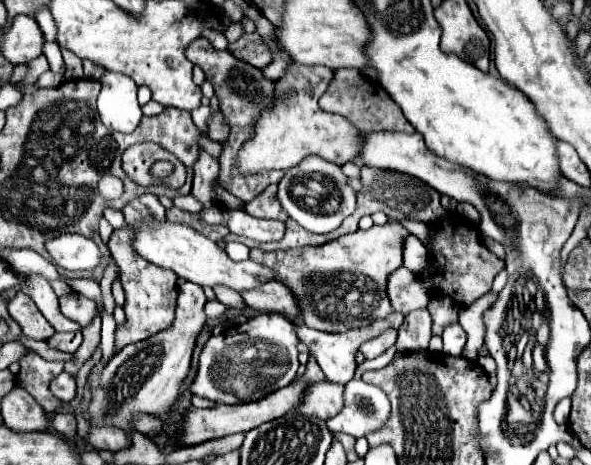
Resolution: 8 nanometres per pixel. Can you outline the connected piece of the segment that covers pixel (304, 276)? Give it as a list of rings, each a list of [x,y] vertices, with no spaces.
[[[387,222],[383,226],[371,226],[369,230],[357,230],[315,248],[275,252],[253,248],[251,260],[271,268],[275,280],[291,290],[299,304],[299,314],[309,328],[347,332],[371,326],[393,314],[387,296],[387,280],[403,264],[401,242],[407,234],[409,232],[399,222]]]

